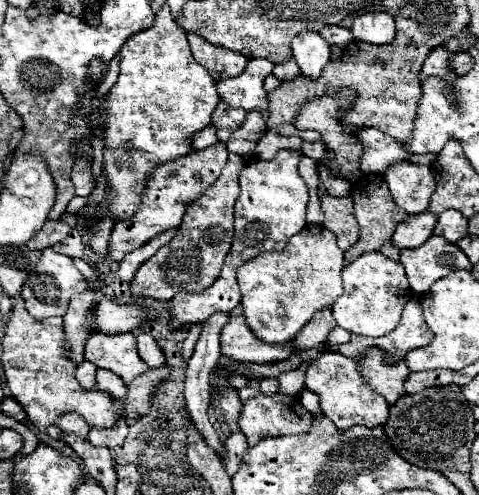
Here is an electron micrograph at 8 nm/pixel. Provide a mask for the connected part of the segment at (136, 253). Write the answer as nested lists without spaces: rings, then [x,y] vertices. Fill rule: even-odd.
[[[167,230],[167,234],[159,234],[159,238],[153,238],[151,242],[147,242],[147,246],[141,246],[139,250],[133,250],[131,254],[127,254],[121,262],[119,262],[119,270],[117,270],[117,276],[123,280],[123,282],[131,282],[137,268],[149,260],[163,244],[167,244],[171,238],[175,236],[175,230]]]

